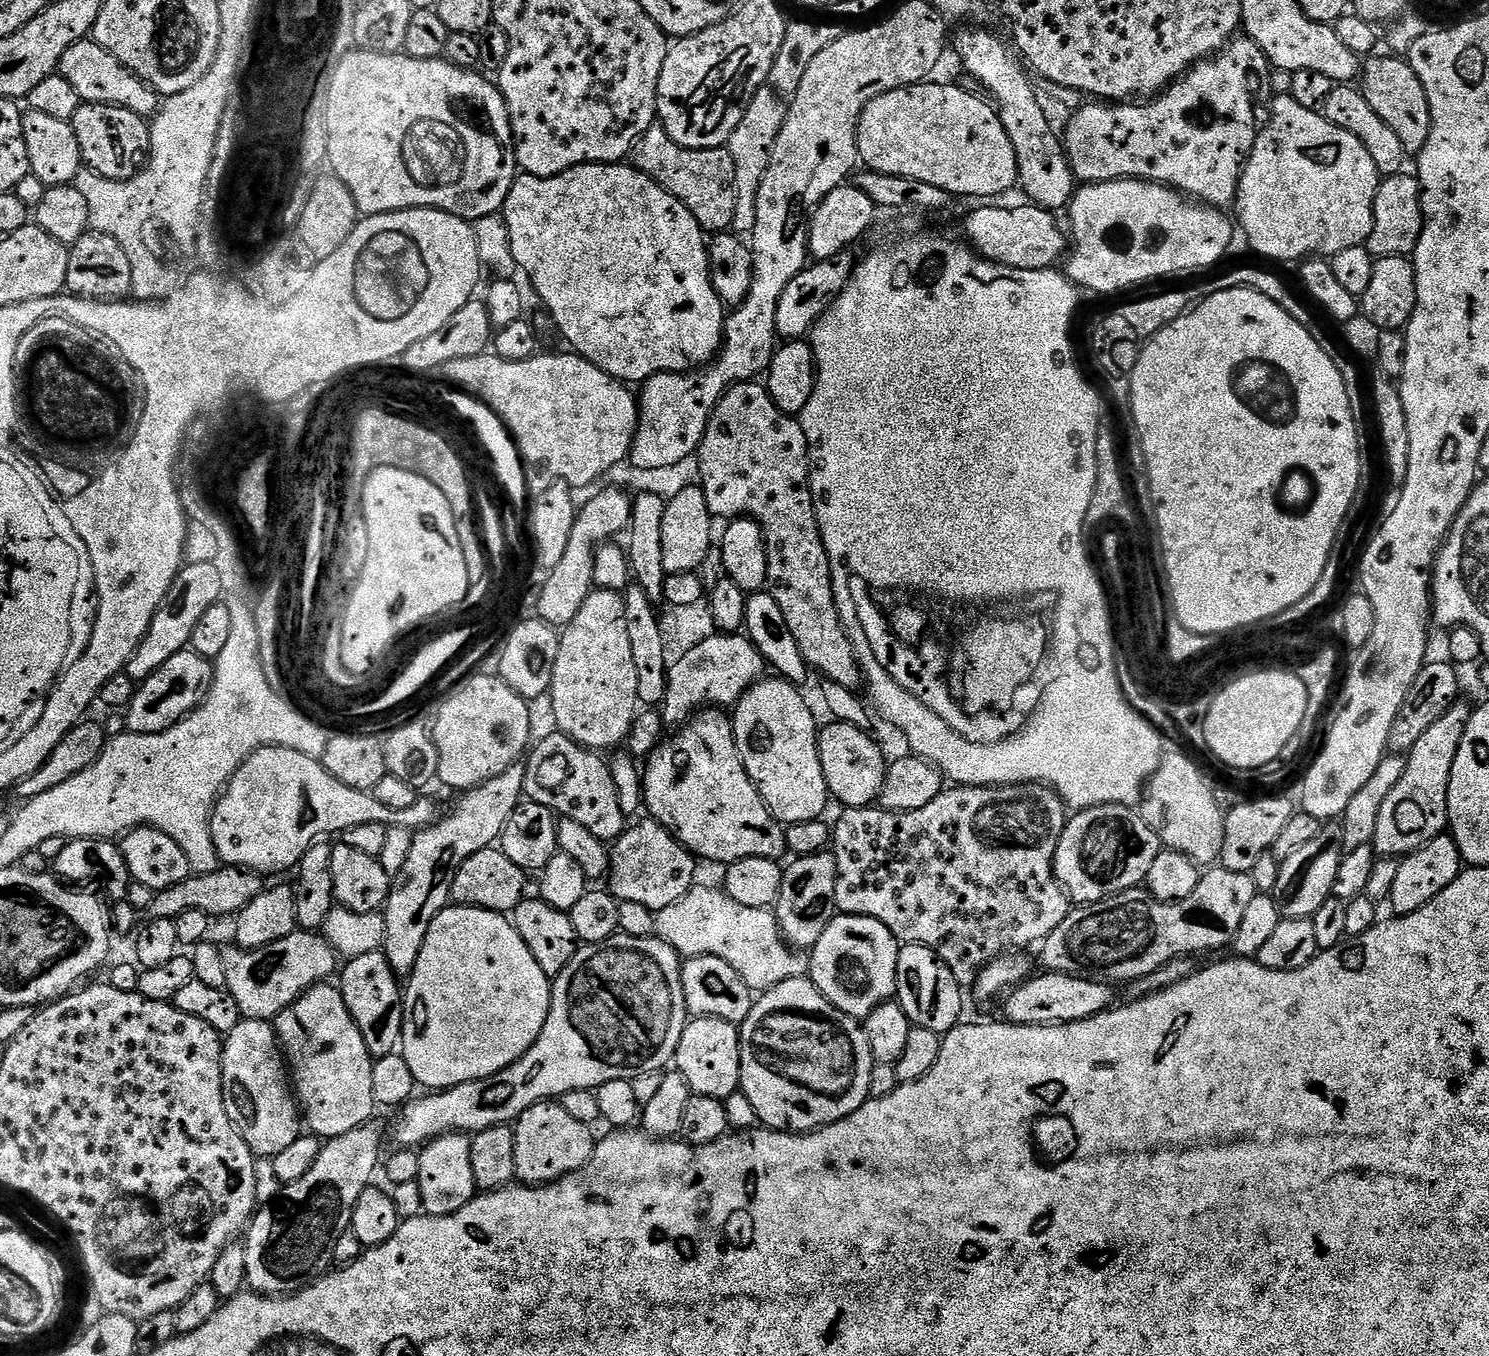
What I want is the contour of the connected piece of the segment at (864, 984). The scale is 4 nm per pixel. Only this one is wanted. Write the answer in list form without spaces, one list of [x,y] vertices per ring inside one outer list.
[[[837,914],[826,930],[822,930],[822,938],[810,949],[808,976],[842,1014],[862,1022],[878,1006],[895,997],[901,947],[900,941],[882,922],[865,916]]]

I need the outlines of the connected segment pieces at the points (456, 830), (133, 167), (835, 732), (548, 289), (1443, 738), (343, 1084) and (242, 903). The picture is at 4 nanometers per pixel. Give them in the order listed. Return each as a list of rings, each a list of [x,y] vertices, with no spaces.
[[[518,762],[510,766],[498,778],[490,778],[485,784],[479,784],[477,788],[467,789],[464,796],[452,808],[449,816],[441,815],[436,823],[429,824],[427,828],[421,828],[412,837],[410,855],[406,857],[406,866],[395,873],[388,890],[388,901],[384,904],[382,915],[384,918],[384,957],[390,962],[390,966],[396,971],[397,977],[407,978],[411,976],[414,966],[418,962],[418,954],[422,950],[422,942],[430,930],[430,922],[435,916],[449,907],[452,894],[454,874],[478,850],[491,848],[497,843],[514,810],[522,802],[524,796],[524,764]]]
[[[81,103],[70,123],[74,134],[78,134],[81,161],[102,178],[129,180],[144,167],[150,146],[150,124],[137,112],[105,104]]]
[[[831,722],[819,729],[820,761],[822,774],[831,799],[844,808],[867,808],[875,805],[880,798],[884,775],[888,773],[889,761],[884,752],[871,739],[869,733],[843,722]]]
[[[628,162],[618,164],[579,164],[557,176],[517,175],[512,189],[504,199],[503,220],[509,230],[509,242],[516,259],[516,267],[532,279],[532,288],[548,307],[556,328],[568,339],[567,347],[582,355],[608,376],[621,382],[643,382],[656,372],[691,372],[715,360],[724,342],[726,306],[712,285],[712,268],[708,265],[706,233],[700,223],[658,182],[642,174]]]
[[[1463,702],[1452,705],[1406,754],[1402,778],[1398,778],[1394,790],[1390,790],[1382,810],[1378,810],[1378,826],[1374,830],[1372,844],[1384,858],[1403,858],[1417,852],[1434,838],[1445,835],[1448,828],[1448,791],[1450,770],[1462,742],[1462,734],[1468,725],[1473,709]]]
[[[321,982],[301,993],[296,1001],[281,1012],[274,1021],[276,1035],[282,1045],[283,1055],[290,1065],[290,1080],[294,1085],[294,1095],[298,1107],[313,1133],[321,1138],[331,1138],[350,1134],[350,1130],[360,1128],[373,1119],[372,1108],[377,1107],[372,1096],[370,1074],[374,1057],[366,1050],[366,1042],[358,1026],[346,1010],[339,987]]]
[[[221,866],[214,872],[201,872],[188,876],[182,882],[170,886],[166,890],[157,892],[154,902],[150,902],[150,906],[146,909],[146,912],[154,920],[175,920],[178,914],[182,914],[186,910],[202,910],[209,918],[216,918],[216,916],[228,916],[228,918],[232,918],[235,917],[237,912],[241,912],[260,893],[262,890],[260,880],[261,877],[257,873],[243,868]]]

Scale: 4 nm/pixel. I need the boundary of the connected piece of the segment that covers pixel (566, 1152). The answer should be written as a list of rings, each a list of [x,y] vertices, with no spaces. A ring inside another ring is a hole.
[[[541,1100],[530,1106],[514,1121],[516,1180],[524,1186],[551,1184],[553,1180],[561,1180],[566,1174],[586,1166],[598,1143],[597,1137],[592,1137],[592,1131],[589,1125],[566,1114],[559,1102]]]

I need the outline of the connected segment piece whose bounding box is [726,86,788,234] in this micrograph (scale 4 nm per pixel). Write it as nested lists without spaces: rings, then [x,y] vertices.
[[[762,87],[754,94],[742,122],[738,122],[734,134],[728,139],[726,147],[734,158],[734,174],[736,175],[736,205],[734,206],[732,228],[737,233],[750,234],[754,230],[758,186],[762,186],[762,178],[768,169],[768,157],[774,139],[772,120],[782,122],[787,116],[788,110],[785,101],[777,92],[772,91],[771,87]]]

